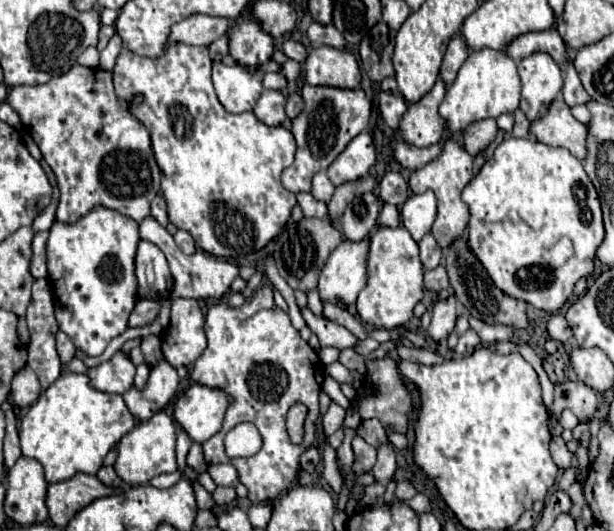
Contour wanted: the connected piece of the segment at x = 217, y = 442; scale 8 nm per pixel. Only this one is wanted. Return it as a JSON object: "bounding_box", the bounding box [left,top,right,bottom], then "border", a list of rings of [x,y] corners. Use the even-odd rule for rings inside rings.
{"bounding_box":[191,291,323,505],"border":[[[257,291],[251,301],[239,309],[229,309],[225,303],[217,303],[207,311],[207,349],[191,371],[191,379],[195,383],[221,387],[233,397],[223,421],[223,429],[203,443],[207,463],[223,463],[223,459],[227,459],[223,451],[223,437],[237,423],[255,423],[263,437],[263,447],[257,455],[249,459],[227,459],[237,469],[239,481],[249,489],[247,497],[253,505],[263,501],[281,501],[297,479],[301,469],[299,457],[315,441],[315,427],[319,421],[319,391],[323,385],[323,363],[319,361],[317,353],[291,325],[289,315],[269,303],[269,299],[261,293],[263,291]],[[295,401],[309,407],[305,439],[301,445],[293,445],[289,441],[285,427],[285,415]]]}

